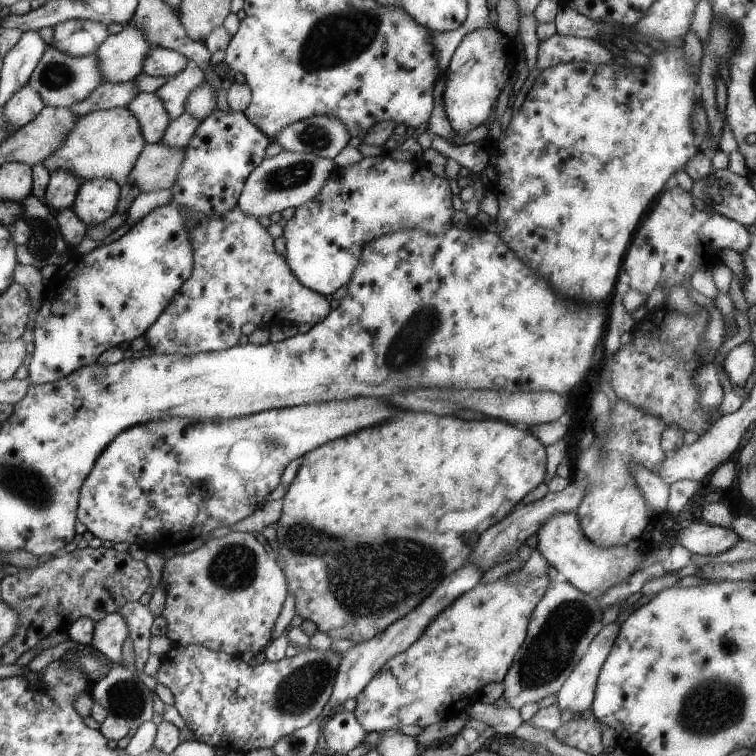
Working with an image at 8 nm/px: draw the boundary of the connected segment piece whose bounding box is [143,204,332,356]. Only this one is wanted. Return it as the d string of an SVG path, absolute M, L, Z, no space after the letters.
M238 204L219 215L191 211L188 207L180 208L180 212L185 216L187 239L193 247L193 272L157 321L143 334L154 353L186 356L226 350L238 344L242 336L240 328L246 322L253 322L260 329L270 329L274 324L281 327L283 322L297 326L306 322L316 325L332 312L330 298L306 288L298 280L284 256L276 254L268 229L262 228L256 217L246 214Z

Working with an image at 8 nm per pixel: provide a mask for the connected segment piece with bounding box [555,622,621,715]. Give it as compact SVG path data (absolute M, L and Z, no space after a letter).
M616 622L603 626L588 645L572 674L555 694L560 712L568 709L575 715L591 708L600 669L614 646L620 627Z

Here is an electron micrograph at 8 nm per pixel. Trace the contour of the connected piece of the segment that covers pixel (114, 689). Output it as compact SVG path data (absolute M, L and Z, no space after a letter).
M128 637L123 644L123 660L115 664L104 678L90 686L94 702L107 710L106 718L100 723L99 730L110 740L118 741L124 738L132 728L137 729L142 723L150 721L152 714L159 708L155 693L140 681L136 670L133 642Z

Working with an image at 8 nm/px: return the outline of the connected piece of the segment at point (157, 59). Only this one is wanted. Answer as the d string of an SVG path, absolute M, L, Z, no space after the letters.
M152 47L142 63L141 72L148 76L172 78L190 64L185 55L162 47Z

